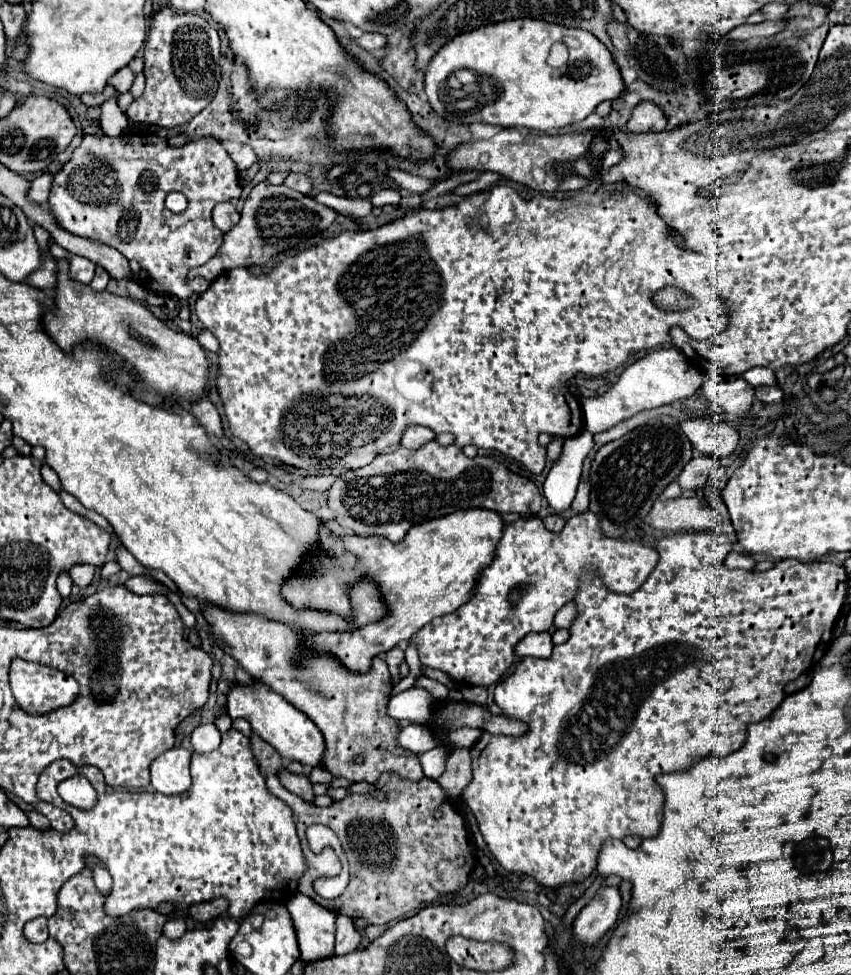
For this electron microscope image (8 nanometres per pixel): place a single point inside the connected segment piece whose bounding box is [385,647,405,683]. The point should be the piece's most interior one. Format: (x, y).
(394, 658)

